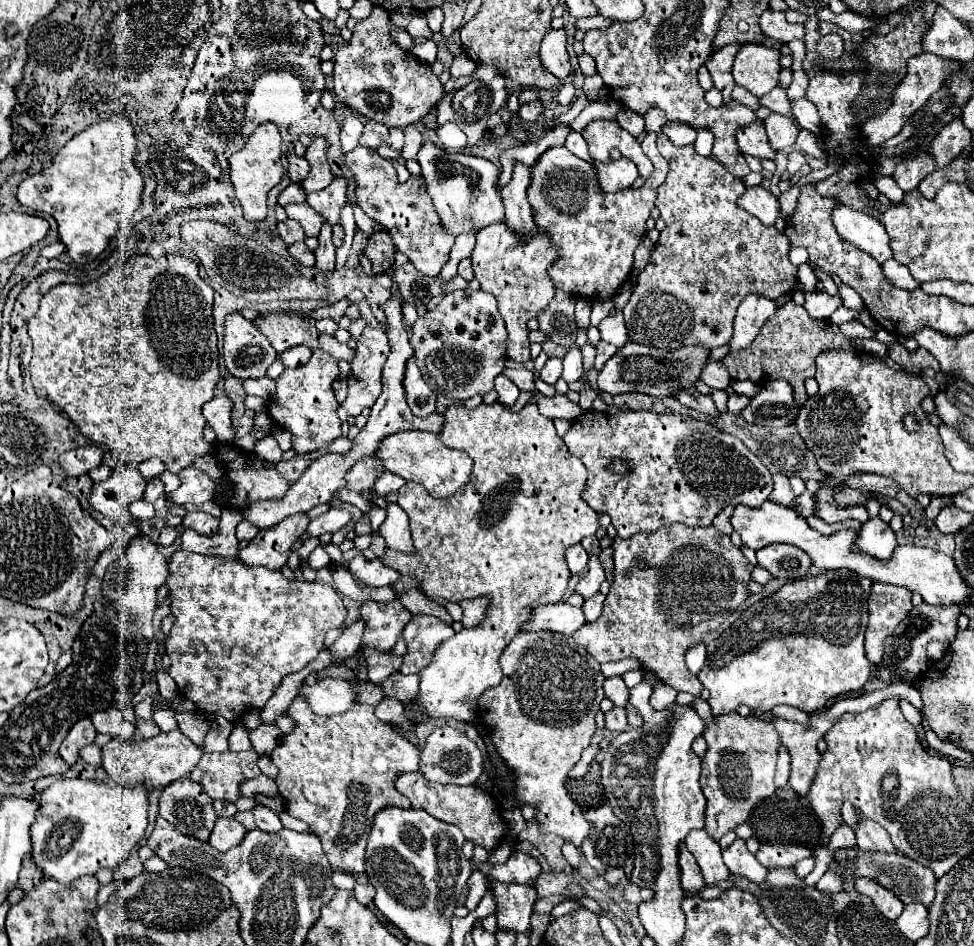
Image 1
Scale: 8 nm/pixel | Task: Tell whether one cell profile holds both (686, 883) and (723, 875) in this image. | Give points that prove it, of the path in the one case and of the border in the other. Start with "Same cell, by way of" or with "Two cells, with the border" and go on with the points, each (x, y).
Two cells, with the border (685, 842), (687, 849), (693, 854), (697, 865), (700, 867), (700, 872), (706, 886)

